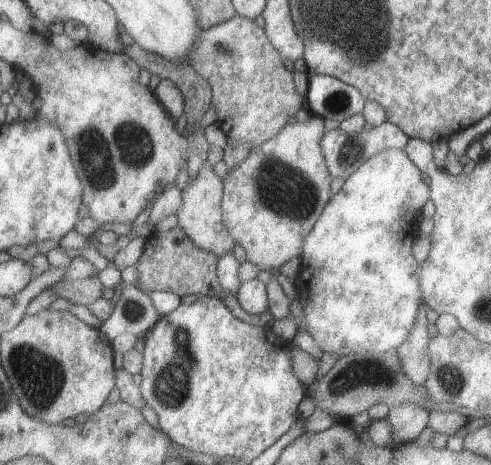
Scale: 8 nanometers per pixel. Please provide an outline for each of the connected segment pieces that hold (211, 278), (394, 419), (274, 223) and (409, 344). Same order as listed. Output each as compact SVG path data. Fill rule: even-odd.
M180 227L168 232L152 230L145 239L142 255L134 265L138 271L138 288L145 297L154 291L170 291L179 297L194 294L211 297L222 292L222 284L217 277L216 256L194 246Z
M414 402L400 403L389 407L386 418L392 430L390 448L415 440L428 426L429 410L414 404Z
M311 115L308 122L288 123L280 129L278 136L253 146L248 157L228 170L223 177L223 221L234 242L246 252L248 262L258 266L258 270L277 270L294 257L300 257L304 248L304 238L312 232L324 208L330 202L332 176L328 172L320 140L327 131L325 118Z
M422 306L408 338L396 348L404 374L416 386L424 386L426 378L430 374L431 360L428 356L428 342L431 337L428 333L428 324L430 323L427 313L426 306Z

